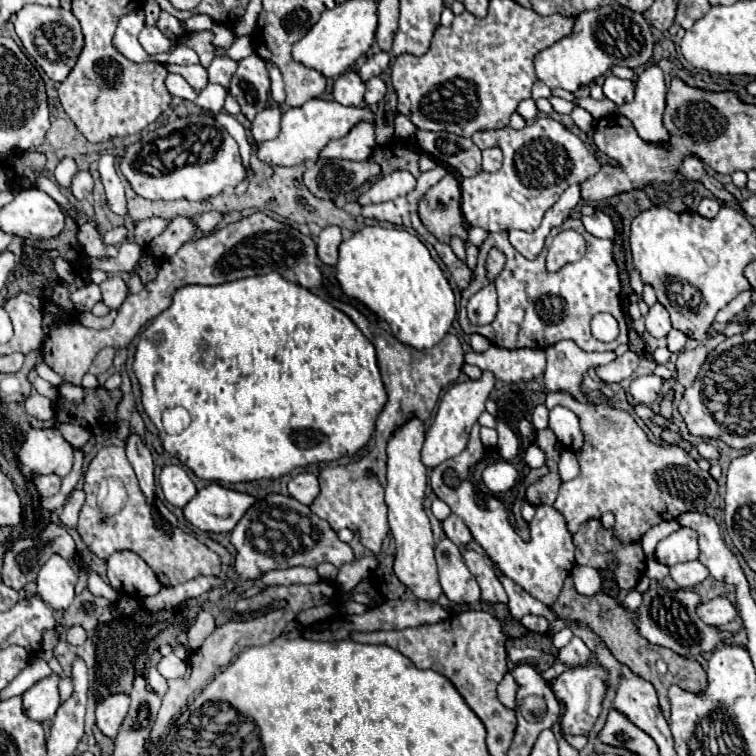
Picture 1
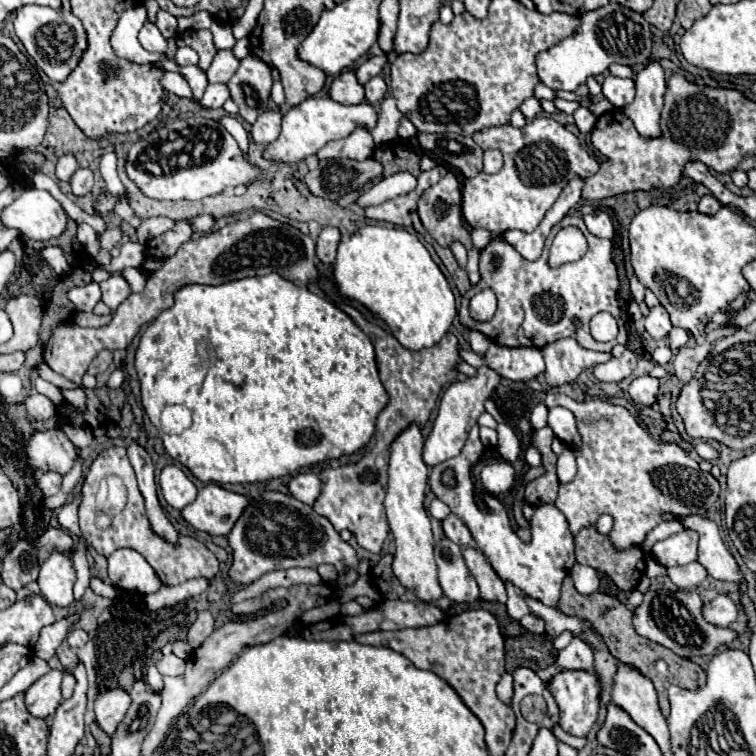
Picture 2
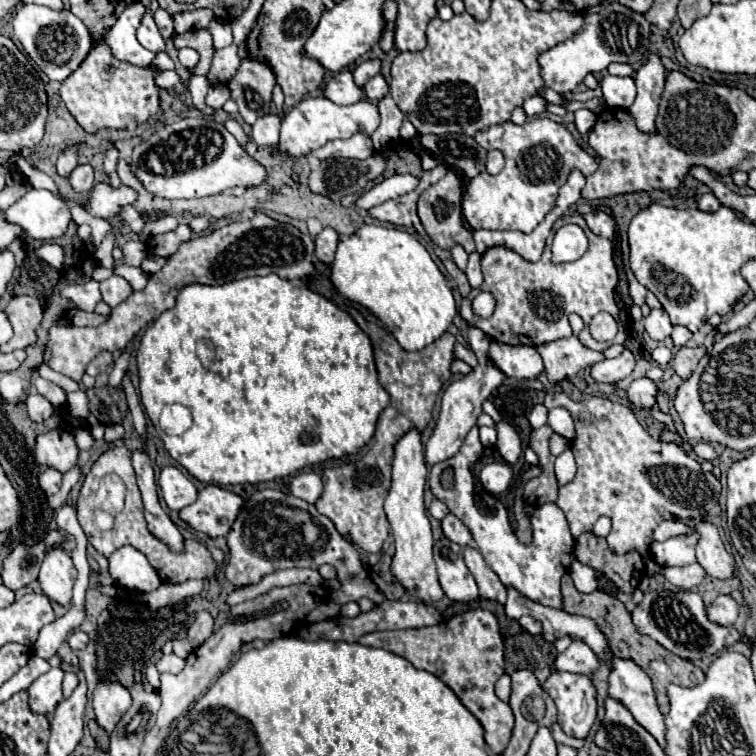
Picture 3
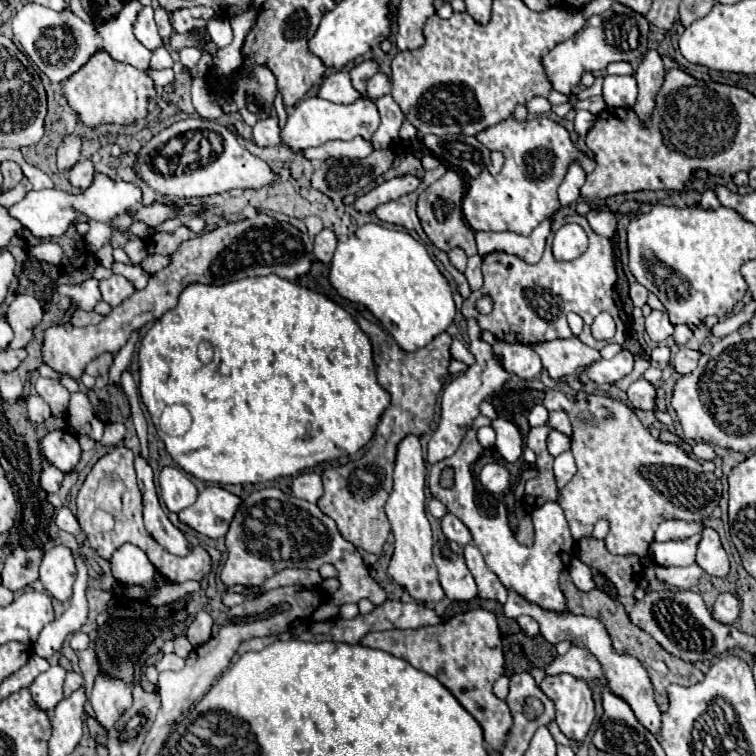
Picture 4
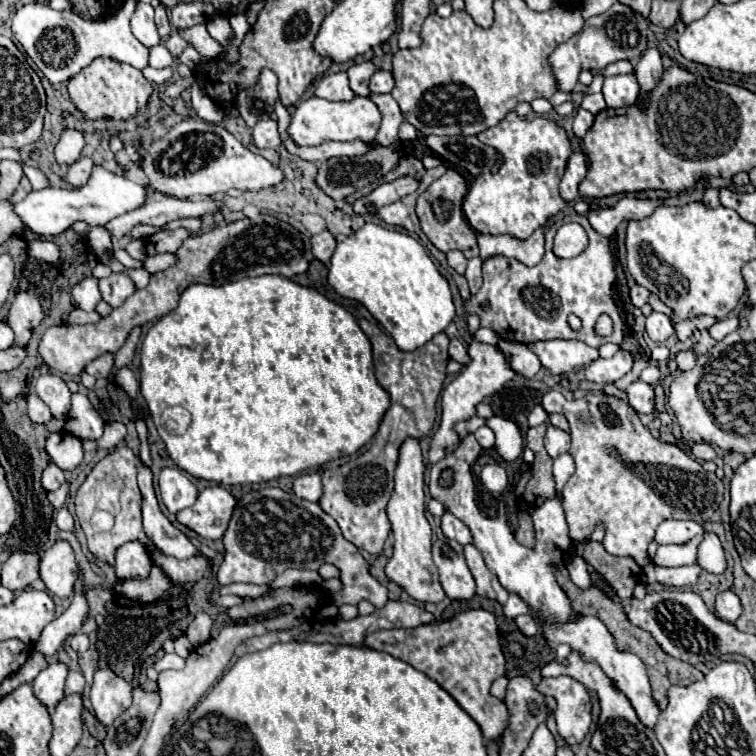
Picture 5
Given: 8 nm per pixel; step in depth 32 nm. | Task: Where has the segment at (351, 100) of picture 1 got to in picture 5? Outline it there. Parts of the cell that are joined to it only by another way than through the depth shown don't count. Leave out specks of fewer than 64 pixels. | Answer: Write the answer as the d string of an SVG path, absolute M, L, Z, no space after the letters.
M344 72L326 74L314 84L314 94L326 100L352 100L354 92L348 86L348 76Z

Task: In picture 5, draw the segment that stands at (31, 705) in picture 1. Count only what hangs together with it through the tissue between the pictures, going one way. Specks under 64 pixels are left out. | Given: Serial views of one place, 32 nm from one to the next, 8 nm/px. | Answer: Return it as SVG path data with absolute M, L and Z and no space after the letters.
M64 662L48 664L34 678L32 690L44 702L46 708L54 708L64 698L64 682L68 676L68 666Z

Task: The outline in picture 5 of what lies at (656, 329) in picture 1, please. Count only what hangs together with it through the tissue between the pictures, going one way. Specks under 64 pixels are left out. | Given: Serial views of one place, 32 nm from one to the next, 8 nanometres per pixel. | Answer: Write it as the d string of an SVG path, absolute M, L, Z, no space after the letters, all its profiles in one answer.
M652 312L646 318L646 332L654 342L664 342L674 334L674 326L672 326L672 322L670 322L670 318L666 314Z

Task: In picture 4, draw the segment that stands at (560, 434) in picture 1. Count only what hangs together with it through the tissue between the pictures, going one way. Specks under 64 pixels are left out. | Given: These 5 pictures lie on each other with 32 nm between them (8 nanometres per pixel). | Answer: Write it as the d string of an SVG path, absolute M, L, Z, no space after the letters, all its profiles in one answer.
M558 410L558 412L550 412L550 420L548 420L548 424L550 424L552 428L556 428L556 430L564 432L566 436L570 436L570 434L572 434L570 418L568 418L568 416L566 416L566 412L562 412L562 410Z

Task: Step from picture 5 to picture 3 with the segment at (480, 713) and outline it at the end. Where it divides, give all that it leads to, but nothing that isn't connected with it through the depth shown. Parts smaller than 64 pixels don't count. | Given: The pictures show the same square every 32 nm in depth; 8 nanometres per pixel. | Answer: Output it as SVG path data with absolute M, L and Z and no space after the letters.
M482 608L470 609L436 626L416 630L370 632L364 634L358 642L364 646L394 652L406 658L414 668L438 676L458 696L458 700L478 718L478 722L484 728L484 740L490 746L492 754L502 754L514 728L514 716L510 706L494 694L494 684L504 674L504 644L498 620L492 612Z

